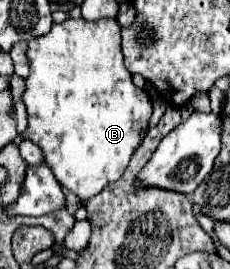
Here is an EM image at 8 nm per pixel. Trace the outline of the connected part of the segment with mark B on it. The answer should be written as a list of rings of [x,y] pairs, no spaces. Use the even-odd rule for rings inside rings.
[[[69,18],[59,27],[53,23],[47,35],[31,39],[25,51],[29,59],[29,77],[25,79],[25,95],[21,99],[29,123],[21,137],[27,137],[41,147],[43,159],[53,169],[57,181],[79,199],[97,195],[105,185],[123,175],[133,149],[141,145],[141,139],[147,133],[151,117],[149,95],[133,85],[131,73],[125,69],[119,31],[121,27],[116,19],[85,21]]]

